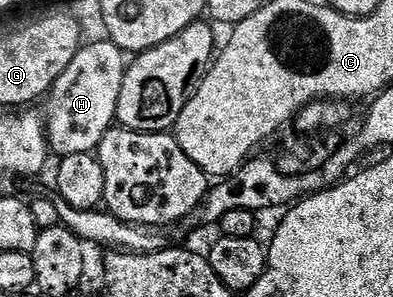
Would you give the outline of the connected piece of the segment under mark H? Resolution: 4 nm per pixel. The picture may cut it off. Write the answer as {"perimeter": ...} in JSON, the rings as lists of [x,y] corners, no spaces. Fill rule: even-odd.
{"perimeter":[[[84,42],[73,61],[69,61],[69,69],[57,77],[46,96],[47,145],[54,154],[56,151],[56,156],[98,152],[101,137],[105,137],[115,123],[117,97],[121,97],[129,59],[116,43],[102,42]]]}

